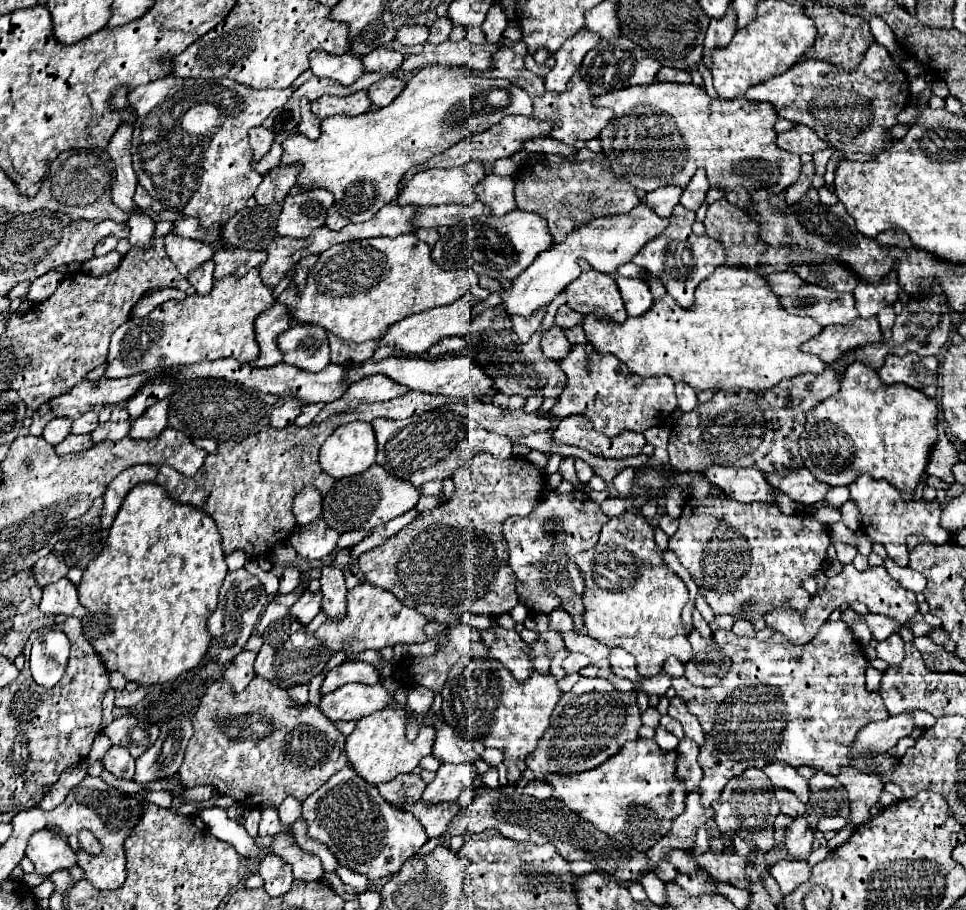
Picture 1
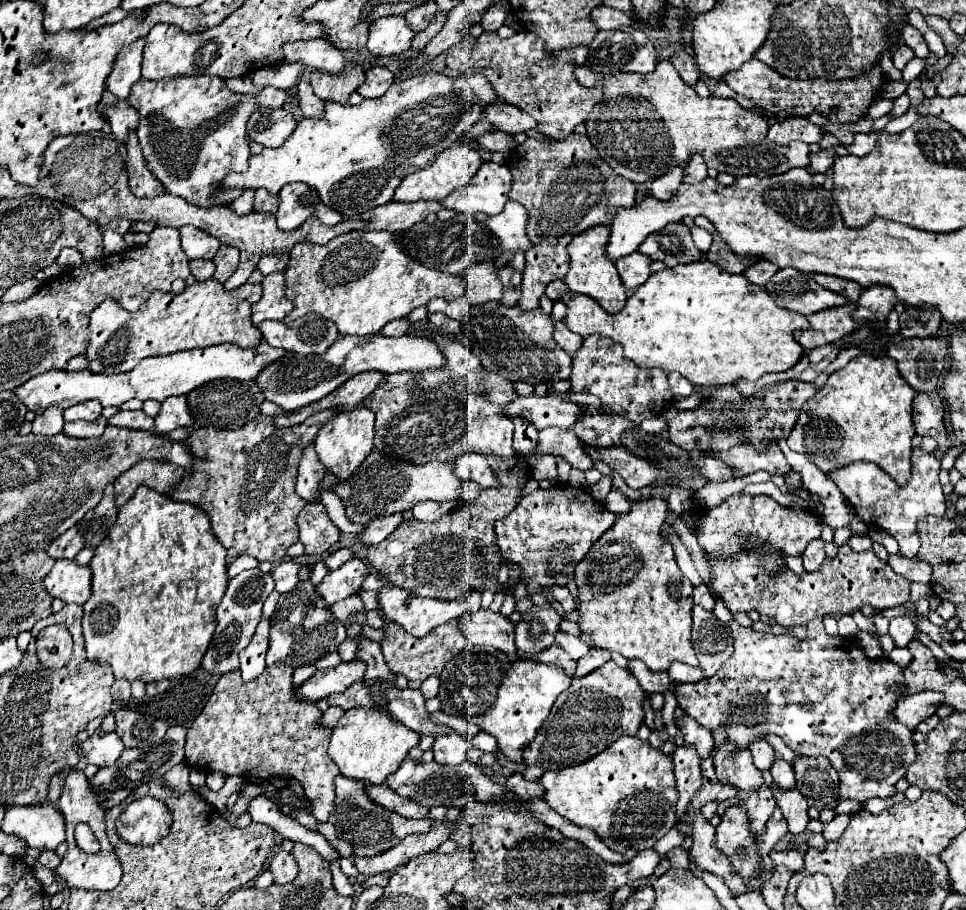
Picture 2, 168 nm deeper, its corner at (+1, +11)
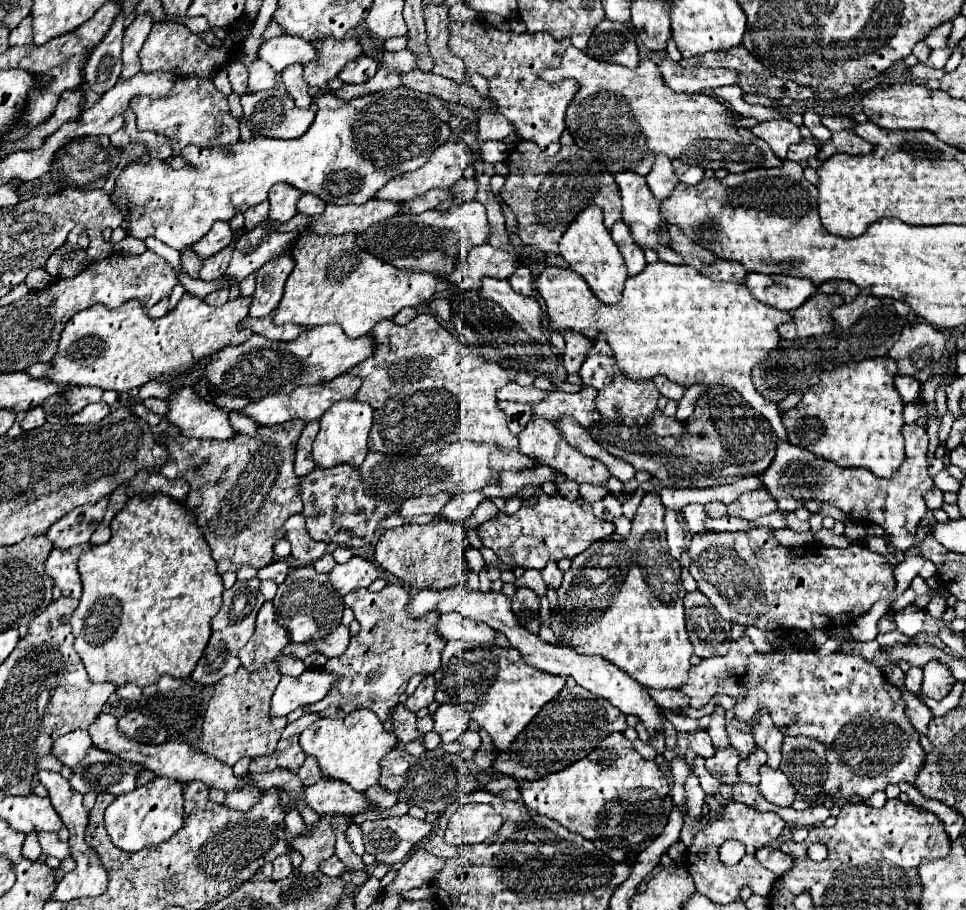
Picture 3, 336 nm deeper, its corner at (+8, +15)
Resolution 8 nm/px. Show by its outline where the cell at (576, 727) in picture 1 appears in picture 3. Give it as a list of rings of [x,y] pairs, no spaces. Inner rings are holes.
[[[564,687],[562,693],[530,725],[516,737],[508,753],[500,753],[494,761],[494,769],[502,775],[514,777],[514,779],[540,779],[546,773],[560,771],[578,759],[586,757],[592,749],[600,745],[602,739],[606,739],[614,731],[624,731],[628,727],[626,715],[614,705],[610,705],[602,697],[584,697],[582,687]]]

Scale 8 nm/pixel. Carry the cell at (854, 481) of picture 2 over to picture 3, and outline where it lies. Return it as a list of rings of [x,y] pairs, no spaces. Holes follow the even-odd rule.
[[[910,423],[902,429],[906,441],[906,461],[892,479],[874,477],[866,469],[846,469],[832,461],[814,457],[814,453],[800,449],[790,443],[778,443],[776,457],[772,465],[760,475],[764,487],[778,501],[782,513],[796,511],[804,501],[828,501],[830,505],[842,509],[850,519],[860,523],[876,523],[890,535],[890,545],[898,551],[906,551],[916,541],[916,531],[920,519],[926,515],[928,507],[924,495],[934,489],[934,481],[928,475],[928,433],[922,423]]]

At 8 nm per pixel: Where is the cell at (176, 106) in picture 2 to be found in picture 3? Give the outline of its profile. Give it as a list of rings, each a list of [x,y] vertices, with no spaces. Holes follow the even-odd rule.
[[[190,77],[186,81],[178,81],[174,89],[170,89],[170,95],[166,97],[146,97],[138,95],[132,97],[130,109],[136,115],[138,131],[154,131],[158,135],[166,135],[172,145],[172,157],[168,159],[170,167],[186,165],[182,157],[178,155],[188,145],[198,145],[202,149],[214,149],[222,147],[224,151],[230,149],[230,145],[240,141],[240,119],[236,119],[230,109],[226,95],[220,93],[212,81],[206,81],[204,77]]]

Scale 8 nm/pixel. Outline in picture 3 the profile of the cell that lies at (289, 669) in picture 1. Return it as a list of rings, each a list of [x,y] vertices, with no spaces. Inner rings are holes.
[[[312,565],[292,567],[286,581],[278,585],[278,593],[272,603],[276,621],[290,633],[290,641],[306,645],[318,643],[326,635],[330,635],[340,625],[340,617],[344,611],[342,597],[328,585],[326,575],[318,573]]]

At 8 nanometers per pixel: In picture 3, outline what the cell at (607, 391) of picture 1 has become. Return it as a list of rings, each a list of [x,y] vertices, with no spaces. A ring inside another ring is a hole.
[[[596,337],[592,341],[592,347],[590,347],[590,353],[586,355],[586,361],[582,363],[580,367],[580,377],[582,377],[582,383],[584,385],[590,385],[598,391],[598,397],[594,401],[598,413],[602,417],[608,417],[608,419],[616,419],[616,417],[632,417],[636,419],[638,415],[644,415],[644,417],[650,417],[654,411],[656,411],[656,401],[660,397],[654,381],[650,379],[642,379],[642,381],[630,381],[618,367],[616,367],[616,361],[614,361],[614,355],[612,355],[612,349],[610,345],[606,343],[606,339],[602,337]]]

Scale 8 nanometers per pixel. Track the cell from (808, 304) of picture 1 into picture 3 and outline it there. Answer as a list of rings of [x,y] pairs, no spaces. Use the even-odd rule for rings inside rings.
[[[748,273],[744,283],[758,301],[780,311],[794,311],[816,293],[816,287],[808,277]]]

